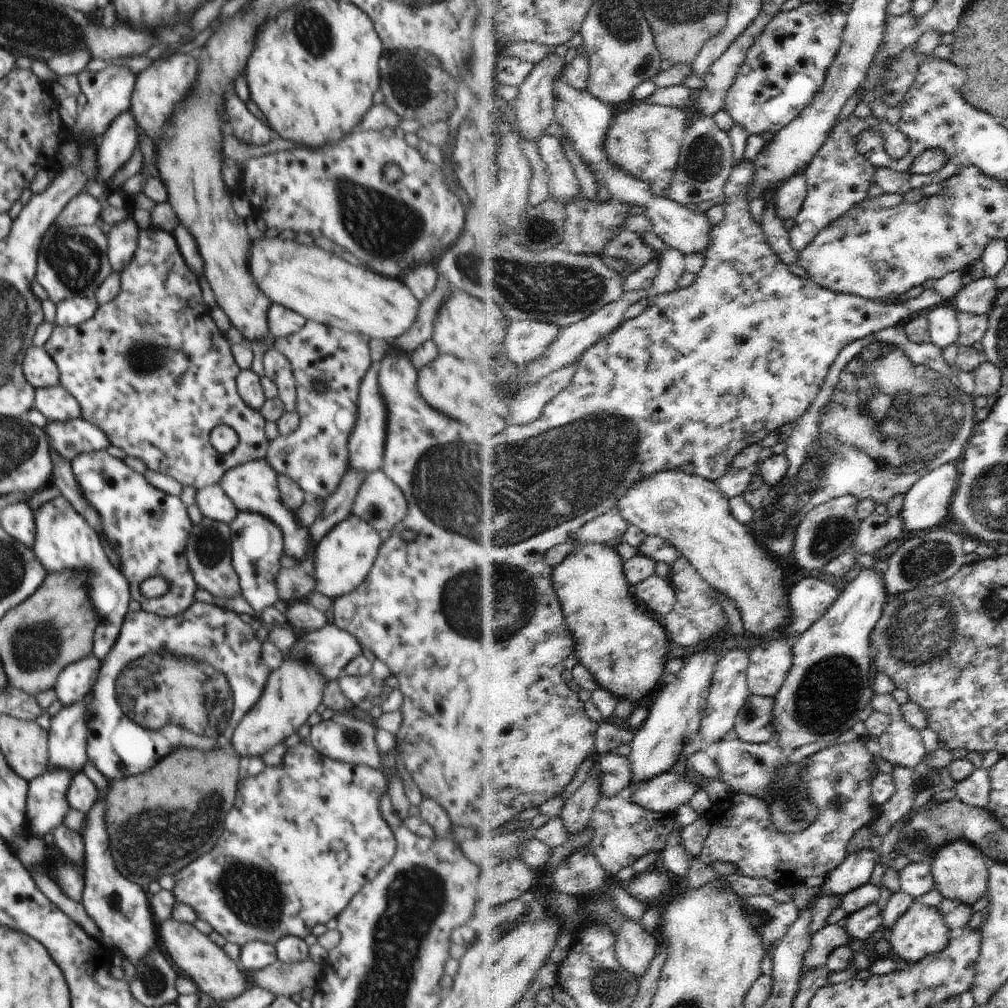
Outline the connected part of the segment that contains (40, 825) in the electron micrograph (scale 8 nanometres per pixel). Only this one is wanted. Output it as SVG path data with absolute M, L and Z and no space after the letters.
M48 768L45 774L29 782L26 815L29 828L35 835L43 838L45 834L63 824L66 814L71 808L66 796L74 776L75 774L70 769Z

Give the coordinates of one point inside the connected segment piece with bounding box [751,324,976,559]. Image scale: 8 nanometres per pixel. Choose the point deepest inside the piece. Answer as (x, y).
(879, 426)

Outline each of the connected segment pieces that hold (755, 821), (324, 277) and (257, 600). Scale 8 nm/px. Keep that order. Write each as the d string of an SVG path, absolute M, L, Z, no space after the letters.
M856 741L831 746L816 754L803 771L803 781L809 786L811 797L821 809L818 821L801 834L777 830L767 800L747 793L713 804L709 813L713 830L700 856L706 865L730 862L738 866L740 874L766 877L779 885L801 883L807 877L828 880L850 856L850 844L862 828L877 820L880 806L873 796L873 781L880 775L874 754L875 743Z
M259 238L249 251L249 270L262 293L306 321L359 333L386 342L405 334L417 320L421 302L401 282L364 268L356 261L342 260L330 251L305 246L294 240Z
M238 511L228 526L231 529L231 564L239 577L241 596L260 617L265 608L275 606L279 599L277 577L282 568L280 560L285 554L283 533L264 515L249 511Z

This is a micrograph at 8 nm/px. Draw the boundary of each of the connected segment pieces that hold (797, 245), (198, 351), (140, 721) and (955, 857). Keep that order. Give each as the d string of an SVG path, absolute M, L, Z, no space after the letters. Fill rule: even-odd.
M853 115L850 120L835 128L825 147L818 152L806 171L809 179L809 196L791 230L791 244L796 251L806 251L806 248L809 248L826 228L842 219L847 213L851 213L859 203L868 198L872 184L876 183L875 177L879 168L864 154L858 152L858 136L862 136L862 132L872 131L873 128L886 134L888 126L892 124L888 124L885 118L876 118L871 115L866 119L860 119Z
M151 226L147 230L139 230L137 239L137 250L128 267L120 274L121 288L114 301L106 306L100 306L96 316L79 326L60 327L55 326L52 335L44 344L46 353L54 360L59 371L59 385L61 385L80 404L81 417L87 422L98 426L108 441L115 447L121 448L126 455L140 458L146 463L149 470L170 476L183 488L186 486L194 489L216 485L221 477L233 467L245 464L249 461L264 459L267 456L269 441L265 434L266 420L260 412L249 408L238 395L236 378L241 372L231 354L231 345L227 342L224 334L218 330L214 320L211 318L209 306L204 304L202 288L199 278L185 262L179 252L177 243L172 234L156 229ZM220 424L230 426L238 436L238 445L230 453L221 454L210 444L210 432Z
M194 600L187 610L172 617L162 617L143 609L129 611L116 644L101 661L93 687L93 698L89 703L87 758L108 781L114 781L150 770L174 748L188 746L210 750L216 746L228 746L243 716L260 699L271 670L262 661L261 642L251 625L242 622L239 614L214 603Z
M961 837L959 840L945 844L935 852L930 864L935 890L938 890L944 899L956 900L961 904L972 906L977 900L986 897L989 887L989 868L992 862L974 842L971 843Z

